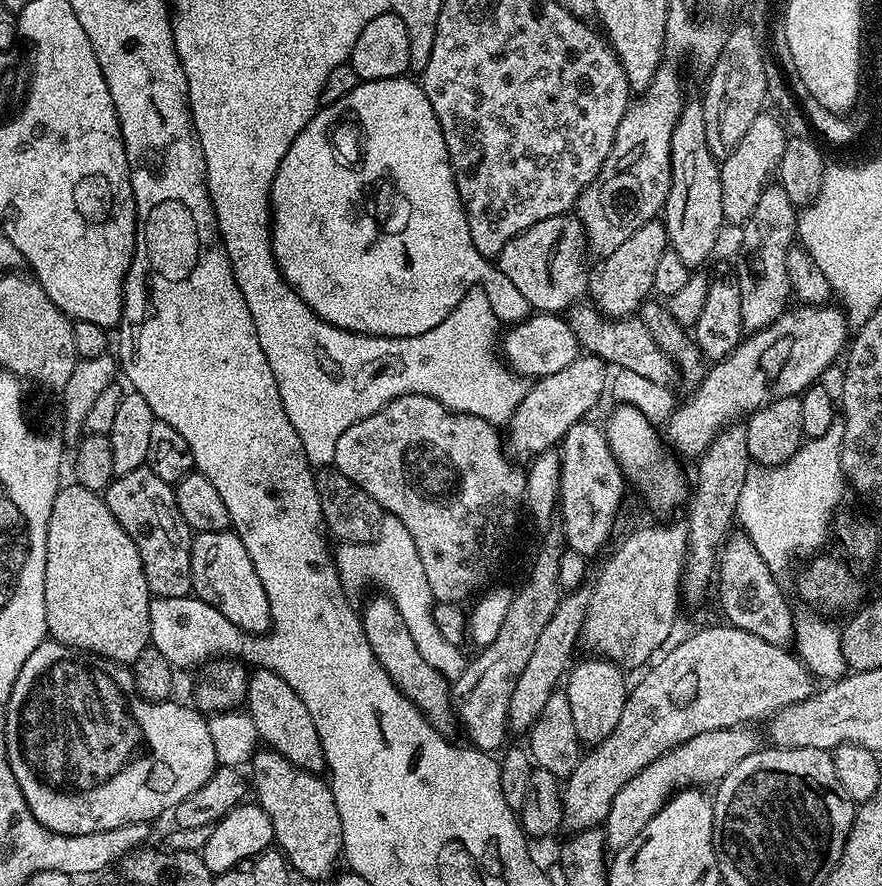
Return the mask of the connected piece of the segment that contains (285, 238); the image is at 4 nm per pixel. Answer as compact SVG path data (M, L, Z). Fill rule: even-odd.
M402 75L395 76L394 78L386 78L385 80L365 80L361 82L357 88L350 90L350 94L346 94L346 98L338 98L338 102L317 110L310 118L310 122L306 122L302 134L298 134L298 138L294 138L294 142L290 142L290 150L286 150L286 158L282 158L282 166L278 166L278 170L272 179L270 207L272 209L272 249L274 250L276 265L279 266L280 273L284 275L288 285L299 294L302 302L306 302L306 306L310 306L310 310L314 310L314 314L318 314L323 320L330 322L334 326L338 326L342 330L361 332L367 336L417 336L418 334L426 334L426 330L434 330L434 326L438 326L438 322L442 322L442 318L446 318L450 314L450 310L454 310L454 306L458 306L458 302L462 302L462 298L466 293L475 287L480 287L483 293L486 294L486 298L489 299L490 310L493 310L496 320L506 326L519 324L522 320L520 311L525 311L528 308L526 298L519 293L519 289L515 287L514 282L502 272L495 261L478 253L478 250L474 250L474 238L470 238L470 226L466 222L462 198L458 194L454 170L452 169L452 163L446 150L446 138L442 134L442 126L434 114L434 106L430 106L430 98L426 98L423 87L417 81L415 84L414 81L408 79L409 77L407 75Z

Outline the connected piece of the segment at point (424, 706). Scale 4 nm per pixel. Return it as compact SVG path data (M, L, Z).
M387 594L379 595L362 608L362 619L370 650L374 650L374 656L378 658L378 662L382 662L386 674L390 674L392 681L400 685L401 692L416 704L425 718L439 732L448 734L448 731L452 727L455 729L458 724L456 714L452 711L450 681L438 670L434 670L434 666L430 666L422 658L422 654L418 654L418 646L414 646L414 638L410 630L406 630L406 622L402 622L402 614L396 603Z

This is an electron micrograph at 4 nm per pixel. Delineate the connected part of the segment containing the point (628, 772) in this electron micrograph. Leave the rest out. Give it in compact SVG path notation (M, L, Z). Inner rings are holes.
M727 622L719 623L700 628L697 632L689 631L681 644L674 646L674 650L664 652L643 673L645 676L637 684L631 685L626 706L622 706L622 718L618 718L618 726L614 726L604 741L585 751L578 766L574 766L574 770L563 781L565 829L579 830L603 825L610 814L610 802L614 802L614 794L618 794L618 790L622 790L622 786L626 786L634 774L641 772L663 752L676 748L698 734L706 734L706 730L739 728L756 722L752 720L759 716L771 718L778 710L813 695L814 677L799 656L787 647L779 648L766 642L766 638L758 638L758 634L750 634Z

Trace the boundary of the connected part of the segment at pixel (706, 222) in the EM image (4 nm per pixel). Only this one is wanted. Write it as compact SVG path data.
M685 103L670 138L670 154L670 194L662 209L662 221L668 232L668 248L676 252L682 262L686 262L689 270L696 270L703 265L700 264L703 260L711 258L720 240L720 227L726 224L722 214L721 161L710 154L710 146L706 142L703 103Z

